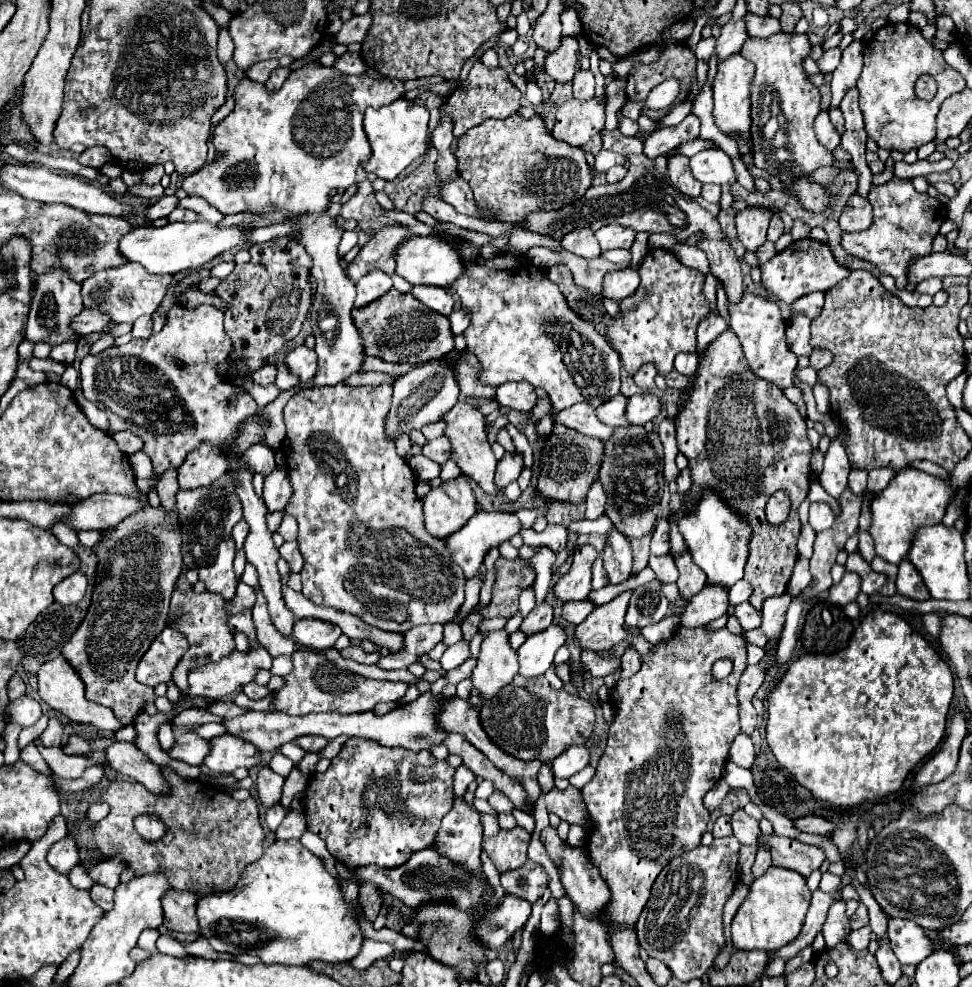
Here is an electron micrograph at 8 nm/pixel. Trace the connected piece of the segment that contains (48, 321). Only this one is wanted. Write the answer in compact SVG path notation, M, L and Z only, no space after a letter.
M48 269L46 273L40 273L34 281L34 293L32 293L32 305L26 321L26 339L30 341L48 341L52 345L58 345L62 341L78 339L76 333L68 327L70 319L78 315L82 307L82 295L80 295L80 283L72 281L70 273L64 269Z

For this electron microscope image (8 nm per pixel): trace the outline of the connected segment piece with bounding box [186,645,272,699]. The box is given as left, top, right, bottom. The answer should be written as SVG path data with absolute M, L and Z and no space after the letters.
M260 645L258 649L250 649L248 653L234 651L228 659L220 659L216 663L206 663L188 673L188 697L208 697L222 699L234 693L240 685L252 681L258 669L270 669L272 657Z

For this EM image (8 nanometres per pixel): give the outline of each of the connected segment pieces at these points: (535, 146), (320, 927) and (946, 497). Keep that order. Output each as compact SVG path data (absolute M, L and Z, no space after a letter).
M512 115L504 121L488 119L488 123L472 127L458 139L458 149L454 155L458 157L460 175L470 183L470 189L474 191L476 207L488 221L520 223L534 211L556 211L580 199L592 185L584 151L580 147L558 141L552 133L548 133L540 115L530 119L522 119L520 115Z
M298 839L276 841L264 855L244 867L238 883L220 893L208 893L198 899L196 917L200 925L200 935L210 941L210 945L220 953L244 953L252 949L264 963L284 963L284 965L306 965L308 961L350 961L358 955L362 945L362 933L350 905L344 903L340 883L330 877L322 861L312 855Z
M914 467L900 469L894 475L894 479L888 483L888 487L880 491L870 503L872 511L870 535L874 539L876 555L888 563L898 565L910 549L914 531L922 525L940 523L948 503L950 503L950 487L944 481Z

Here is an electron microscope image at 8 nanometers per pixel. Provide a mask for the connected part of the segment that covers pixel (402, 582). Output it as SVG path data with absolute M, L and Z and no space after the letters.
M338 383L334 387L312 387L302 389L290 397L290 401L284 407L284 421L286 421L286 439L282 441L290 483L292 483L292 497L286 505L286 513L292 513L300 525L298 531L298 545L300 553L304 557L304 567L300 571L302 577L302 595L310 599L314 605L322 607L334 607L340 611L346 611L350 615L360 617L364 623L378 627L382 631L396 631L404 633L416 625L424 623L448 623L456 617L460 605L464 603L464 573L460 567L448 557L444 549L444 541L436 539L432 535L426 535L424 521L422 521L422 501L416 497L416 477L408 463L396 453L394 443L386 439L384 435L384 417L388 413L392 399L392 385L382 383L378 387L348 387L344 383Z

